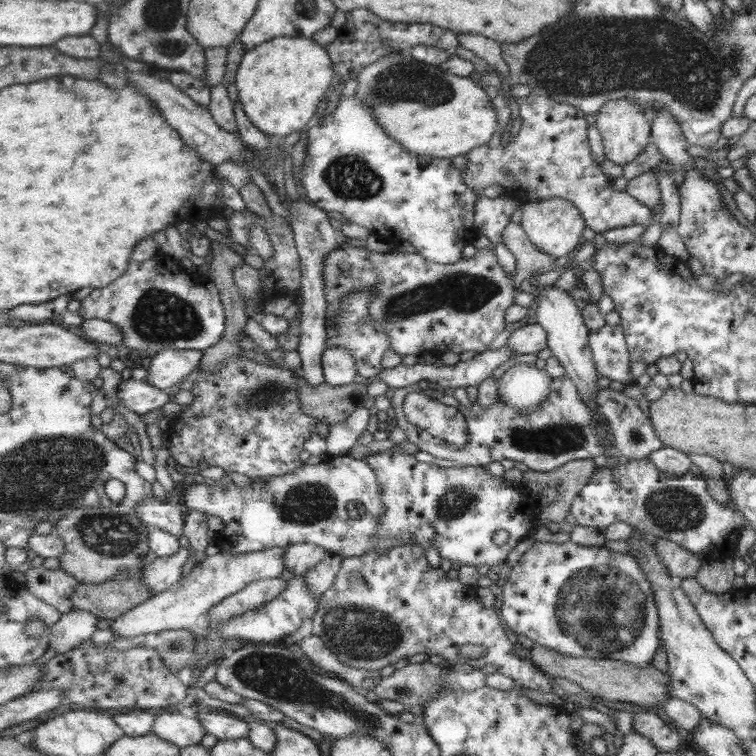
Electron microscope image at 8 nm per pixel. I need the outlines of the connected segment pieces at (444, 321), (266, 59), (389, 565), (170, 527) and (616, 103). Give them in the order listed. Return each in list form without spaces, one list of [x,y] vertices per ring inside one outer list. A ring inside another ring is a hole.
[[[351,245],[339,246],[325,256],[326,296],[328,301],[327,320],[334,319],[341,306],[341,299],[359,289],[374,288],[378,296],[372,303],[370,314],[374,324],[384,332],[388,330],[392,338],[390,349],[400,356],[415,354],[420,356],[436,352],[439,356],[445,352],[488,351],[493,340],[507,328],[507,310],[515,305],[515,278],[500,264],[495,249],[479,249],[471,259],[462,259],[456,264],[436,264],[421,253],[403,252],[394,249],[388,253],[375,252],[363,247]]]
[[[280,36],[245,52],[236,71],[238,100],[255,126],[273,138],[303,130],[317,114],[333,82],[332,58],[327,48],[309,37]]]
[[[406,544],[388,552],[374,551],[353,558],[344,557],[333,586],[318,598],[319,608],[312,618],[312,634],[320,636],[335,651],[341,662],[355,668],[381,670],[415,654],[437,654],[456,667],[468,664],[479,669],[491,664],[497,671],[511,676],[517,687],[552,692],[553,685],[547,680],[547,674],[529,658],[519,658],[515,654],[515,641],[505,626],[500,611],[493,607],[485,608],[477,598],[476,587],[463,583],[457,577],[451,578],[440,567],[433,568],[425,554],[427,550],[419,544]],[[357,570],[367,579],[365,586],[359,588],[353,586],[351,580],[351,573]],[[465,644],[485,646],[485,653],[475,659],[463,657],[461,646]]]
[[[149,498],[141,502],[141,506],[135,508],[135,513],[141,515],[151,528],[159,528],[173,534],[173,536],[185,537],[185,504],[177,502],[169,504]]]
[[[625,98],[605,102],[595,114],[595,128],[599,131],[603,145],[604,160],[623,166],[635,159],[635,156],[650,143],[650,124],[648,115],[637,104],[631,104]]]

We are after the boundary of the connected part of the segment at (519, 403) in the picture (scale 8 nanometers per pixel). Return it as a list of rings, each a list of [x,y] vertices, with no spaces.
[[[517,363],[498,379],[499,401],[517,407],[522,414],[535,413],[548,399],[553,379],[545,368]]]

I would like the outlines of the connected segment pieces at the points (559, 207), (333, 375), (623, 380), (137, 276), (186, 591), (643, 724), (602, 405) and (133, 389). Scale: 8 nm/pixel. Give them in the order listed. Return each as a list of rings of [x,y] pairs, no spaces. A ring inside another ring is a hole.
[[[565,197],[529,200],[521,206],[521,209],[523,211],[521,225],[541,251],[551,253],[559,259],[565,252],[571,252],[577,246],[579,236],[585,228],[584,217],[571,201],[565,200]]]
[[[341,348],[325,350],[322,356],[322,366],[326,383],[331,386],[353,384],[355,378],[360,375],[353,354]]]
[[[604,324],[598,330],[590,331],[588,340],[593,364],[601,376],[627,386],[636,384],[636,378],[629,373],[629,352],[619,325]]]
[[[157,251],[149,260],[133,260],[128,272],[110,286],[93,289],[81,301],[79,316],[112,323],[123,336],[123,347],[132,350],[205,352],[220,343],[228,320],[220,289],[208,276],[187,274],[179,260]]]
[[[276,547],[245,555],[225,556],[220,552],[215,556],[208,556],[203,562],[195,564],[192,571],[185,578],[179,579],[168,591],[153,595],[137,608],[117,618],[111,636],[116,634],[119,638],[136,637],[145,633],[177,629],[189,629],[198,636],[203,636],[212,607],[216,607],[228,596],[243,591],[253,581],[281,576],[285,572],[287,554],[287,547]]]
[[[649,712],[632,713],[631,729],[652,740],[659,753],[677,751],[680,743],[675,728],[665,724],[657,715]]]
[[[605,388],[597,391],[594,396],[592,395],[592,400],[598,412],[610,429],[612,441],[618,453],[627,459],[639,460],[647,457],[651,452],[659,450],[659,448],[665,448],[666,446],[661,443],[661,439],[657,437],[655,429],[651,427],[650,418],[641,412],[637,402],[622,396],[620,393],[619,391]]]
[[[121,380],[119,399],[135,412],[143,415],[153,410],[162,409],[173,401],[173,394],[159,389],[145,380]]]

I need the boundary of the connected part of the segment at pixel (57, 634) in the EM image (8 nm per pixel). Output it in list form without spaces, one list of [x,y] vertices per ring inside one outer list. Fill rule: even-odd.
[[[74,609],[64,613],[57,624],[51,628],[49,648],[56,654],[65,654],[76,649],[100,628],[99,616],[91,611]]]

